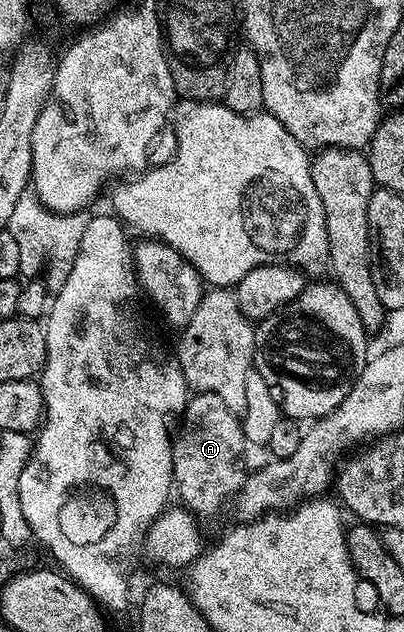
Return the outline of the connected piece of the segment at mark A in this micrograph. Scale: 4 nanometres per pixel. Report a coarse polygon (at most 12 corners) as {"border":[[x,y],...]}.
{"border":[[192,393],[173,456],[178,501],[200,519],[243,489],[243,424]]}

